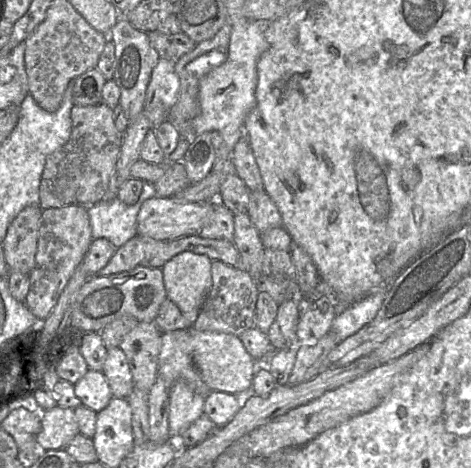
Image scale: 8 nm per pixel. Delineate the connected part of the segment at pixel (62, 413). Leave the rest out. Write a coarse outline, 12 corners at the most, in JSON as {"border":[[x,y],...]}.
{"border":[[74,409],[41,412],[37,440],[42,450],[58,450],[76,435]]}

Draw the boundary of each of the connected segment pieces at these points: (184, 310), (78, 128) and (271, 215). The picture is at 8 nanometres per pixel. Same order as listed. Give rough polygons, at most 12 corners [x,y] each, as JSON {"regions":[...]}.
{"regions":[[[184,251],[162,267],[167,297],[193,326],[211,260]],[[103,102],[74,105],[50,154],[42,210],[100,202],[123,134]],[[264,189],[250,191],[247,214],[259,233],[282,226]]]}

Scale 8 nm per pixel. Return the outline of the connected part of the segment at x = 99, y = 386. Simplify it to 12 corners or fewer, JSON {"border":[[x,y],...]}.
{"border":[[102,371],[74,384],[82,406],[100,412],[113,394]]}

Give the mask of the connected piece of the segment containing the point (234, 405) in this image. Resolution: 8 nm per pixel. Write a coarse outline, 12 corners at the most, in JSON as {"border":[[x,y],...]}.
{"border":[[210,391],[204,415],[216,427],[227,425],[243,397]]}

